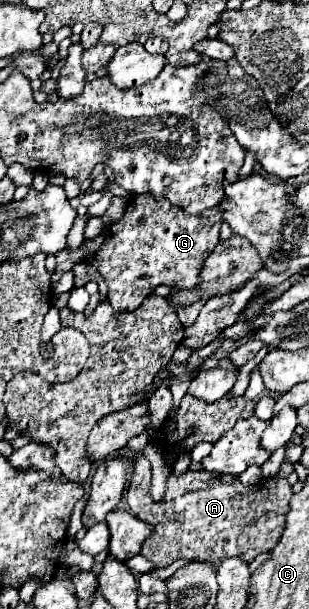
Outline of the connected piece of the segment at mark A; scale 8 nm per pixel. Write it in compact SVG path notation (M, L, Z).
M138 457L126 489L126 501L140 521L154 527L154 533L142 543L140 555L154 561L156 567L166 567L168 555L212 563L222 563L228 557L252 561L256 555L270 551L278 543L284 513L292 499L292 487L284 477L268 477L256 485L242 485L240 479L224 483L208 471L186 471L178 477L170 473L162 501L152 499L150 485L150 463L144 457Z

